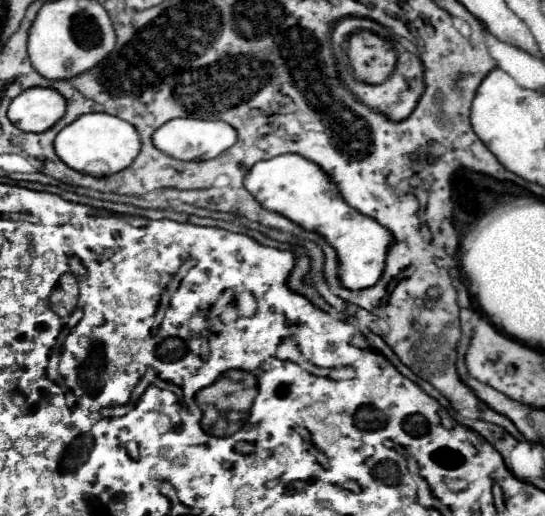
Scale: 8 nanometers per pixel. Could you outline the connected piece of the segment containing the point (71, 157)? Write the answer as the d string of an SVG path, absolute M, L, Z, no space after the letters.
M87 113L59 131L55 139L55 151L59 159L71 169L93 177L107 177L133 163L133 159L141 151L141 139L137 135L137 129L131 123L115 115Z

